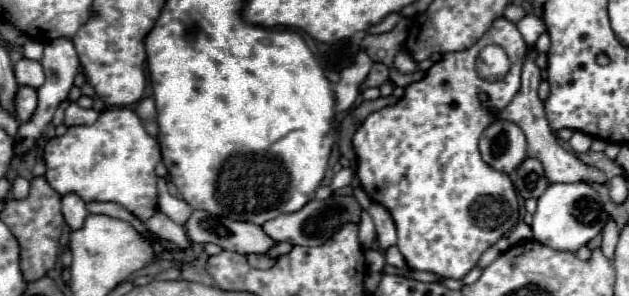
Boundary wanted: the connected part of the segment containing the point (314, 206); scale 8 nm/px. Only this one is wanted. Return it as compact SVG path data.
M331 195L325 201L313 199L305 207L301 207L299 211L283 213L283 215L267 221L261 227L263 227L265 235L269 235L277 243L289 241L291 245L309 245L311 247L311 245L325 243L337 231L337 227L341 227L343 223L349 223L349 221L359 223L359 213L361 213L361 207L357 205L357 201L351 195Z

